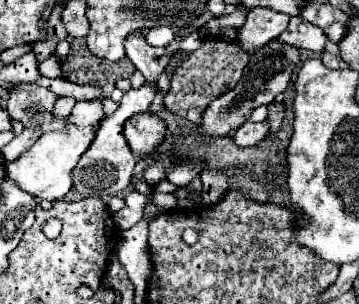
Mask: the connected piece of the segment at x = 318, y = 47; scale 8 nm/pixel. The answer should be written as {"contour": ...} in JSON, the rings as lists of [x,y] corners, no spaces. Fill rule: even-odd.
{"contour":[[[300,16],[290,18],[288,28],[278,38],[286,44],[312,50],[312,52],[324,52],[324,46],[326,46],[326,34],[318,26],[312,26]]]}

